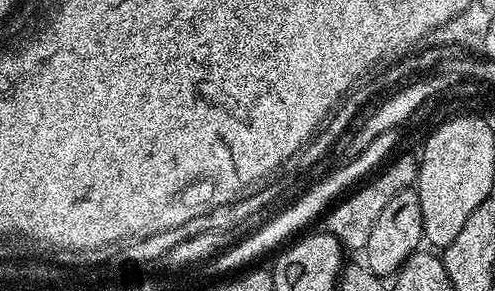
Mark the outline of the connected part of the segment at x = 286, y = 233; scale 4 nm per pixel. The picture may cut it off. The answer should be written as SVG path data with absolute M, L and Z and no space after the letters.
M393 131L384 133L378 138L373 139L372 143L370 143L368 147L365 147L362 153L359 153L358 156L353 159L347 160L347 165L342 165L338 170L335 171L335 173L328 174L323 181L316 182L315 185L312 186L311 189L299 199L299 201L292 202L291 205L283 211L283 213L276 214L275 217L267 223L267 225L260 226L259 229L251 235L251 237L246 237L243 239L243 241L236 242L235 245L233 242L229 248L217 254L217 256L213 258L212 264L214 264L214 269L216 272L222 273L218 275L230 275L235 271L241 270L243 267L249 266L251 263L254 263L249 263L249 261L256 260L261 253L266 253L269 251L269 249L274 248L274 250L277 250L279 246L281 246L287 239L293 238L299 231L305 230L307 228L305 225L308 224L318 212L321 214L323 210L325 210L327 206L331 204L331 202L333 202L335 199L341 198L343 194L345 194L351 187L357 186L359 182L361 182L367 175L373 174L375 170L377 170L379 166L381 166L383 162L385 162L387 158L389 158L391 154L395 152L393 149L398 145L397 135L398 133Z

